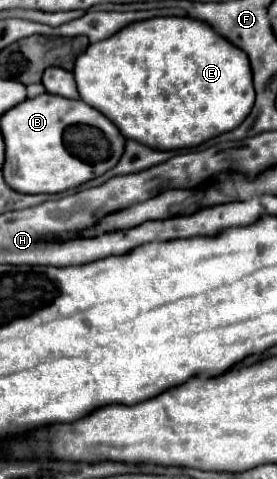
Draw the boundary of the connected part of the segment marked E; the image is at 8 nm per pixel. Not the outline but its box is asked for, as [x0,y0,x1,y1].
[73,17,255,151]

